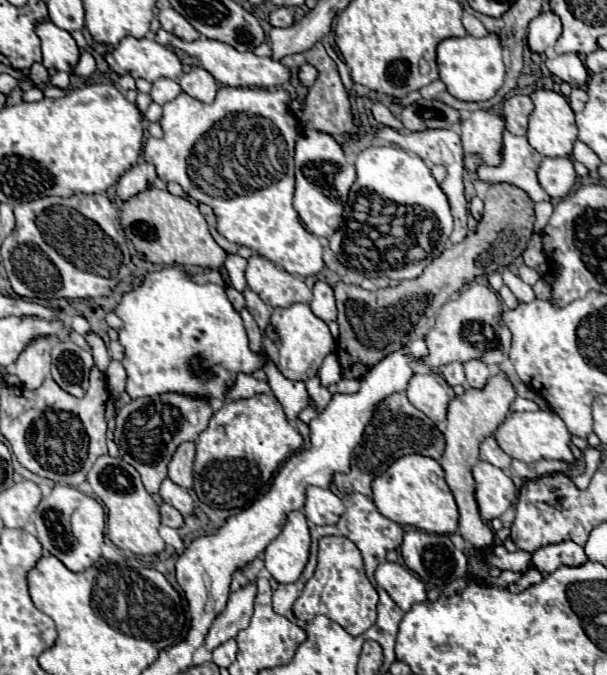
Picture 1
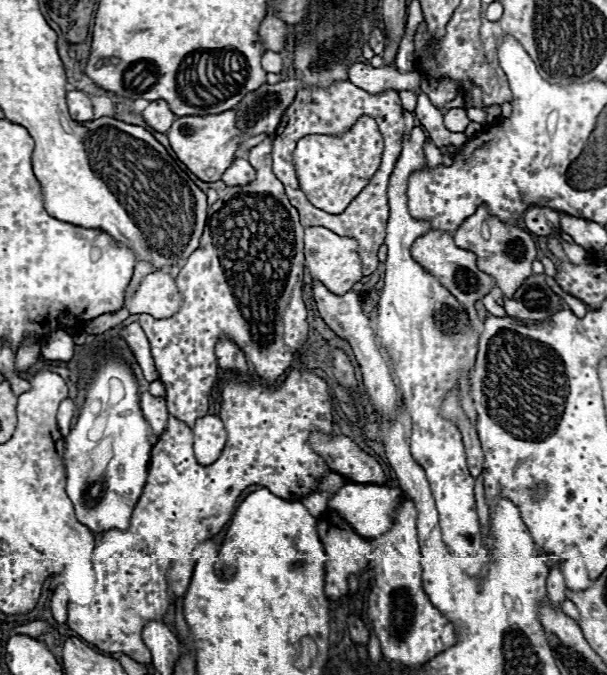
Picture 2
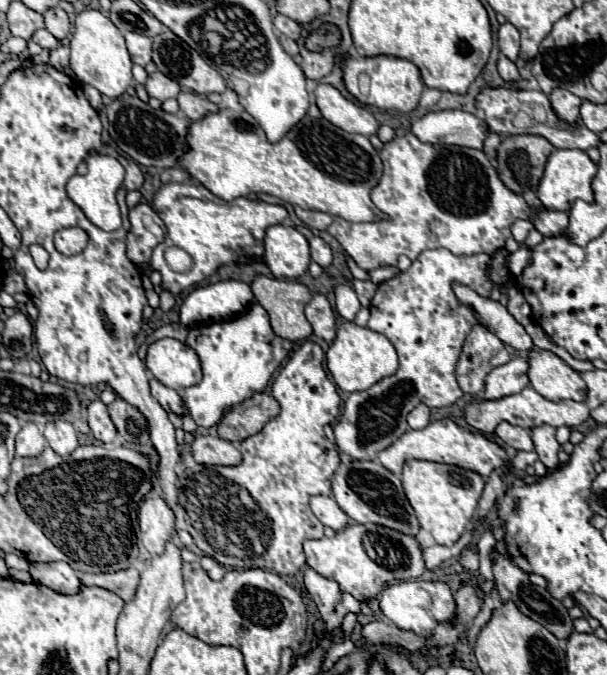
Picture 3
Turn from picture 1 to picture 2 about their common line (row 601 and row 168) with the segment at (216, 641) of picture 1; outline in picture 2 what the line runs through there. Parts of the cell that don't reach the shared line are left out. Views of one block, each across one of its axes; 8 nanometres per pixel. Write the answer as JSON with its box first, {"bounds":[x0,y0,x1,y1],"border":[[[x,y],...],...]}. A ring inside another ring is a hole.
{"bounds":[222,158,256,186],"border":[[[236,158],[230,168],[224,172],[222,182],[226,186],[244,186],[246,182],[252,182],[256,178],[256,170],[250,166],[248,160],[244,158]]]}

